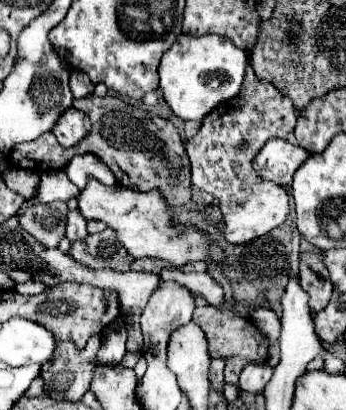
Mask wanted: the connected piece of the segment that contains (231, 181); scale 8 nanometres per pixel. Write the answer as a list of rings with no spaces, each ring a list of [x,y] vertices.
[[[248,63],[240,93],[228,101],[228,107],[210,111],[194,139],[186,143],[186,151],[192,161],[192,183],[220,201],[224,237],[228,243],[248,243],[286,221],[290,211],[286,191],[280,185],[262,179],[252,169],[252,159],[258,155],[266,141],[286,139],[294,131],[294,125],[294,103],[270,81],[258,79],[252,65]]]

